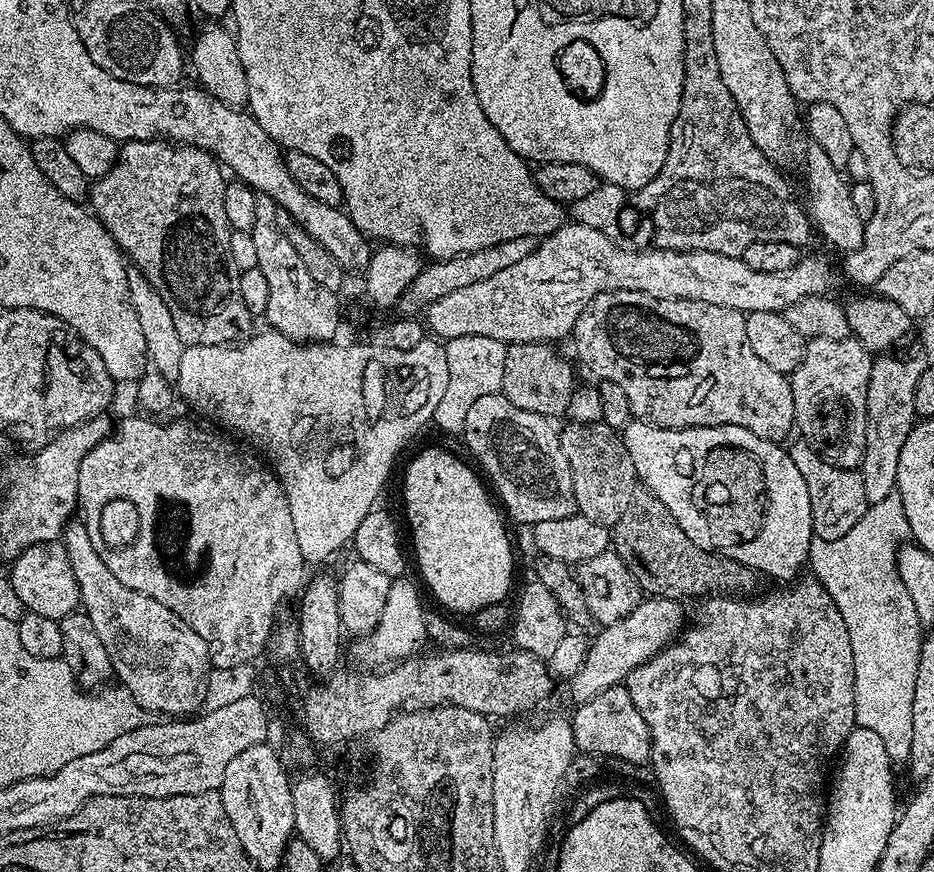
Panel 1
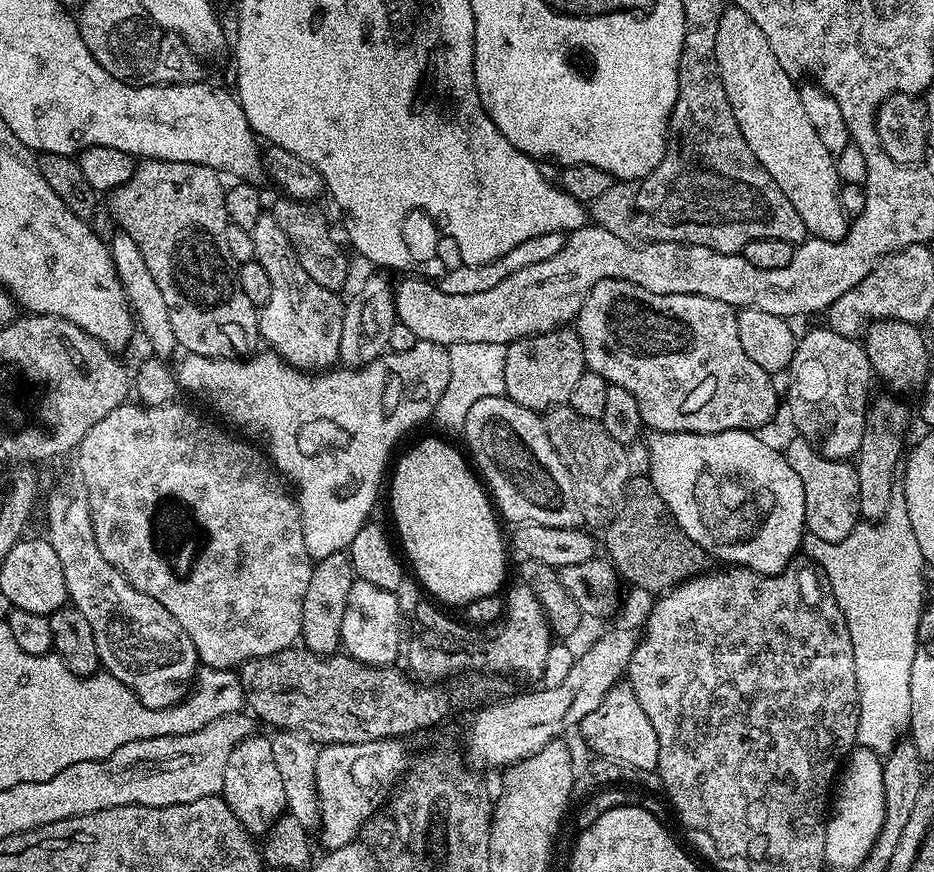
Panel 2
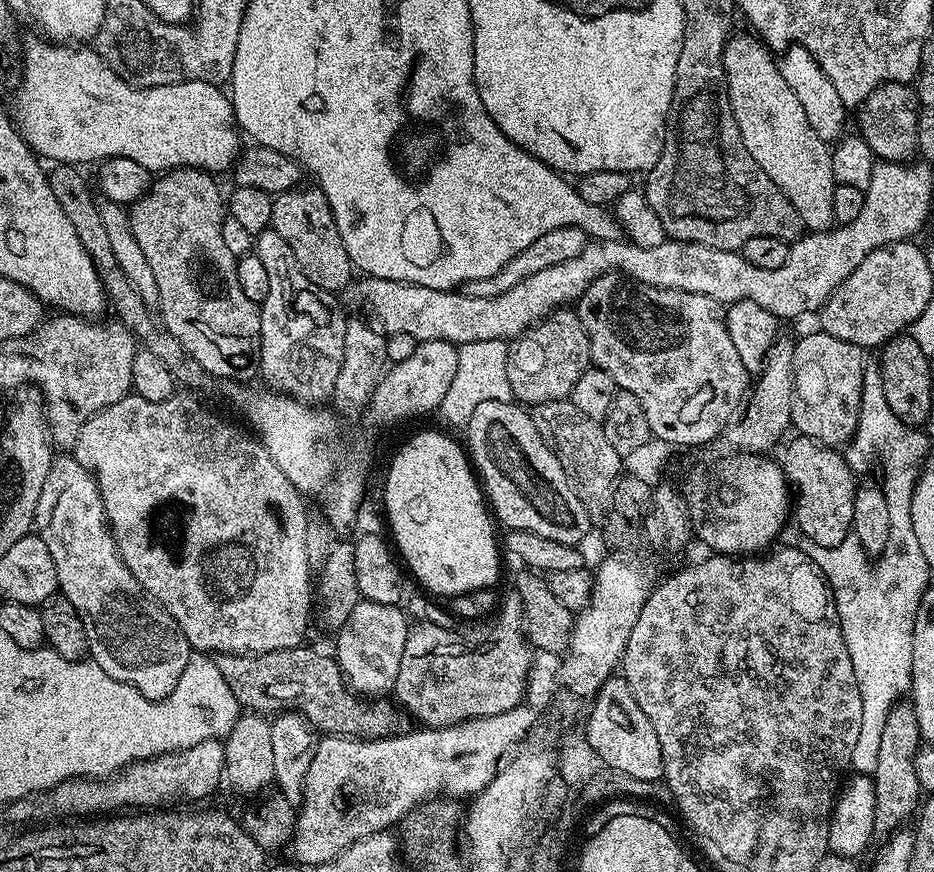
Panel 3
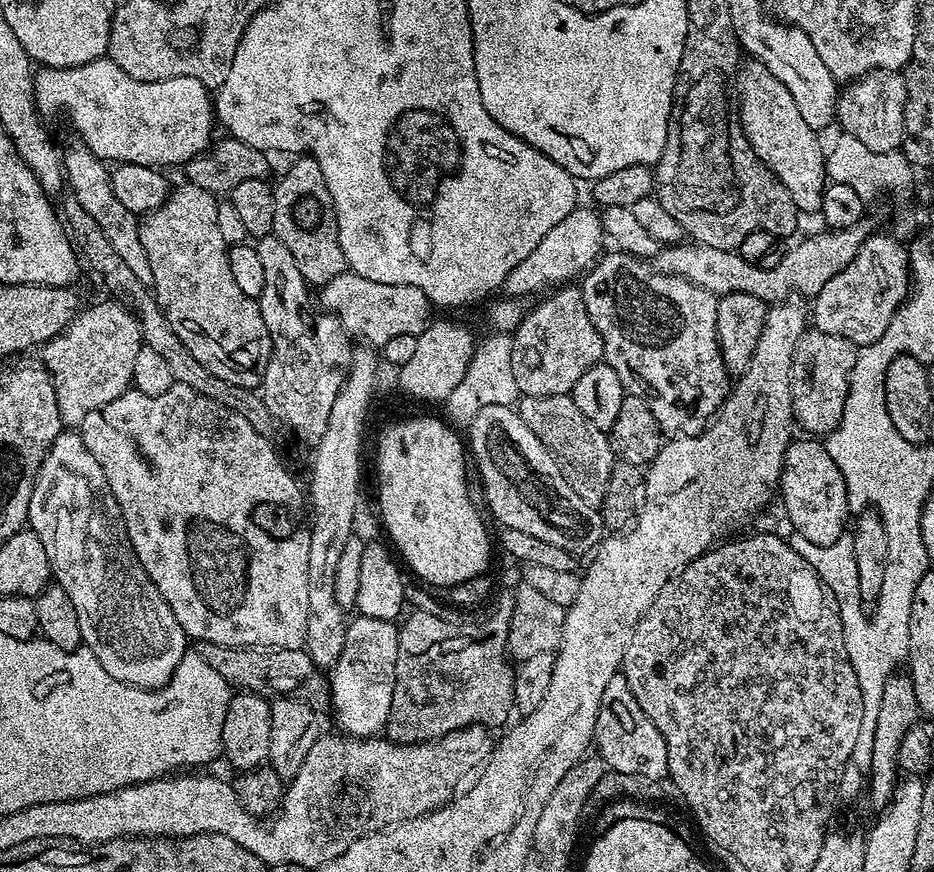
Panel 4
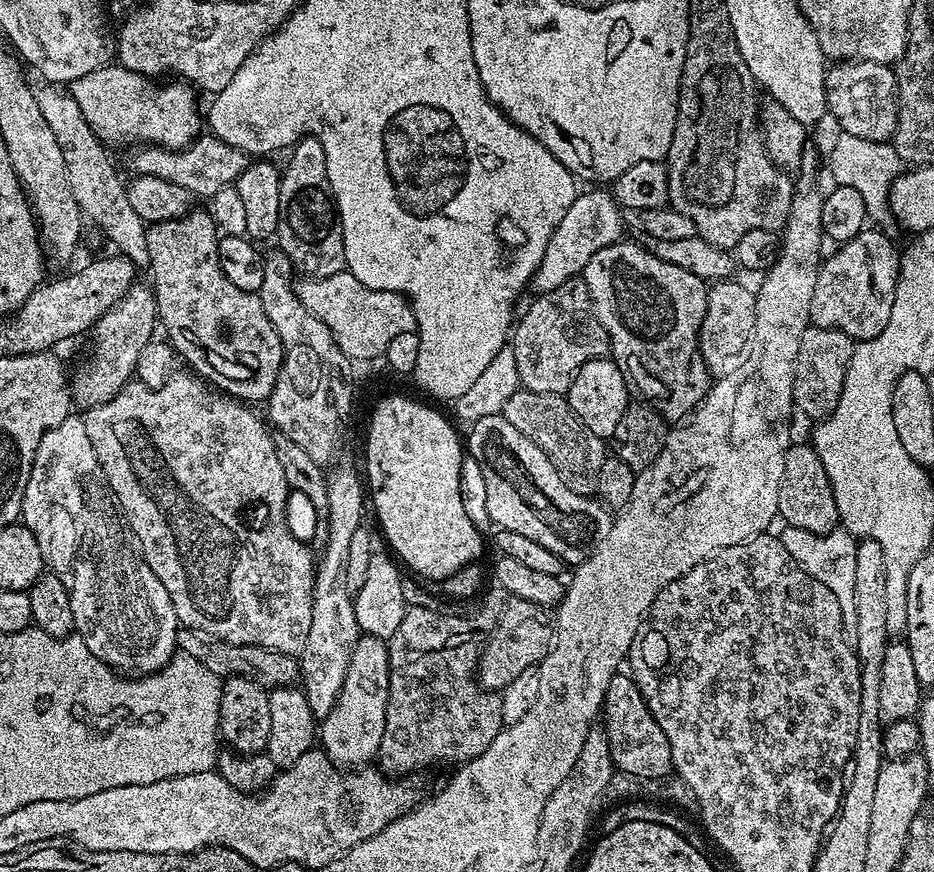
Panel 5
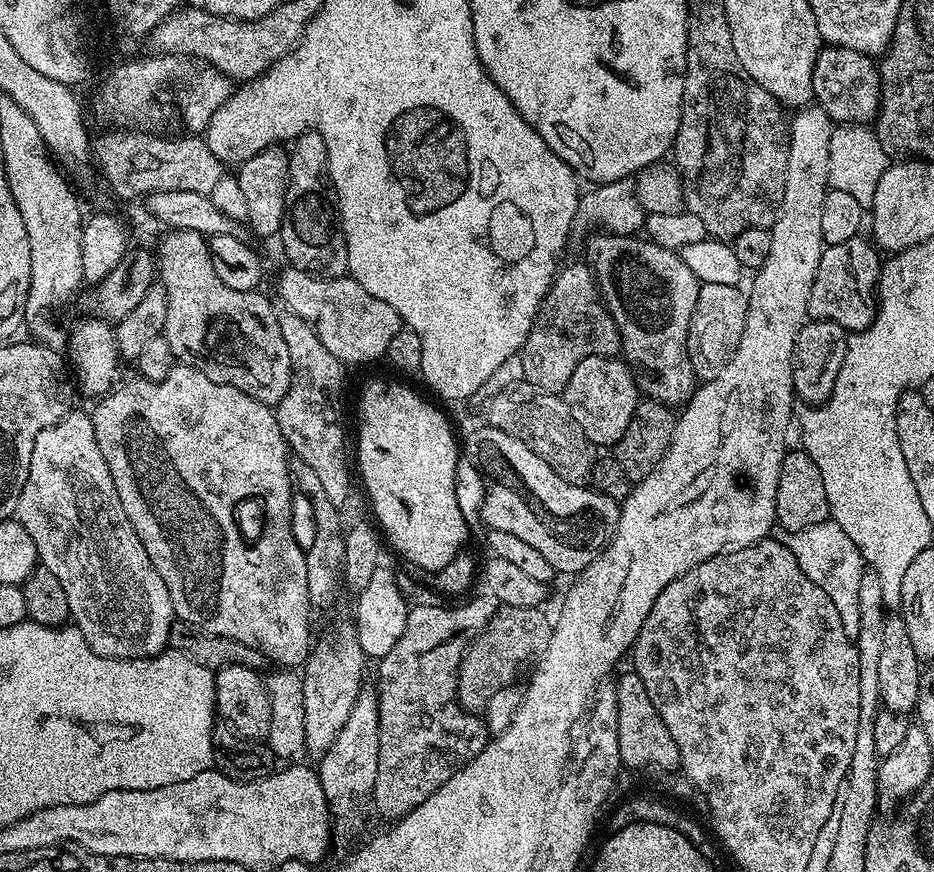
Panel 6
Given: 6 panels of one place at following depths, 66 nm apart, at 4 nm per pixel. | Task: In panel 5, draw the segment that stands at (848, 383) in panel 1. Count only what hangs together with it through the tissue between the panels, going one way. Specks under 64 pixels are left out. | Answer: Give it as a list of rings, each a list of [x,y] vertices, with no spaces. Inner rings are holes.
[[[810,326],[802,334],[802,342],[798,342],[798,358],[794,366],[794,382],[792,383],[792,402],[797,409],[800,408],[808,416],[813,416],[813,421],[819,422],[824,417],[830,415],[834,410],[834,406],[838,406],[838,398],[842,394],[842,386],[844,385],[844,370],[847,368],[854,341],[852,337],[839,332],[837,328],[817,328]]]

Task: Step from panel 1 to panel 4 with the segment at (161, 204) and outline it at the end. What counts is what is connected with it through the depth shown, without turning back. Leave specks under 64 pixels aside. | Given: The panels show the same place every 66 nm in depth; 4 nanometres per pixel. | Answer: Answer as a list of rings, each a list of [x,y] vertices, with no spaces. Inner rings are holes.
[[[181,182],[177,188],[175,185],[169,191],[166,202],[140,220],[140,237],[146,258],[150,258],[150,284],[156,301],[186,349],[210,374],[234,386],[259,389],[272,357],[272,339],[270,330],[266,330],[259,303],[253,297],[242,294],[242,289],[234,282],[234,274],[230,274],[230,245],[222,242],[222,234],[218,230],[217,197],[202,190],[202,186],[187,182]]]

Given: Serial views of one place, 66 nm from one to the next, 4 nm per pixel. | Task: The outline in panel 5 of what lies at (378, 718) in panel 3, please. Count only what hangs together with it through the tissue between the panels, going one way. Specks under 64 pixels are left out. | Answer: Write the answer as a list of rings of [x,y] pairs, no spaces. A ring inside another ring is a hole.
[[[181,627],[176,633],[176,647],[179,651],[190,654],[190,658],[198,658],[198,662],[202,662],[206,670],[221,678],[230,676],[250,678],[269,690],[280,685],[295,685],[301,679],[300,665],[296,656],[271,652],[269,648],[257,644],[235,644],[225,640],[214,640],[205,636],[203,632]]]

